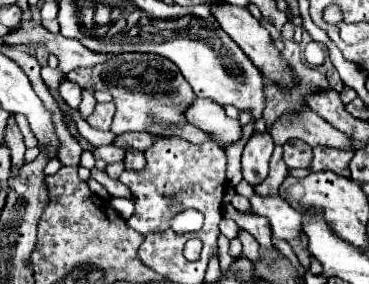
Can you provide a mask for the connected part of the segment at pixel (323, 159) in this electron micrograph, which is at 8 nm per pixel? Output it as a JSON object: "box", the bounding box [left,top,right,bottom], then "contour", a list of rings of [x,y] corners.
{"box":[311,146,353,176],"contour":[[[327,146],[313,148],[311,170],[315,170],[315,172],[319,172],[319,170],[331,170],[335,174],[347,176],[347,168],[349,168],[351,156],[353,156],[353,150],[327,148]]]}

